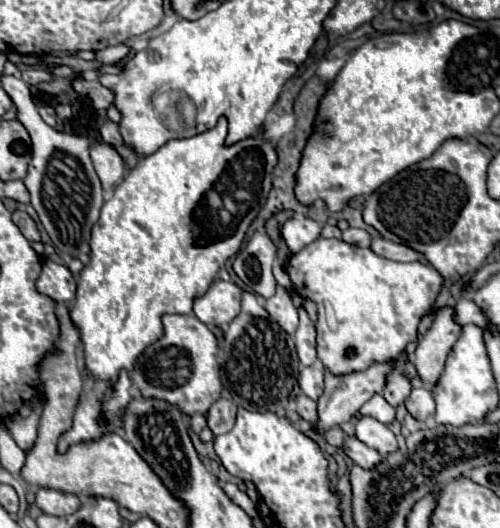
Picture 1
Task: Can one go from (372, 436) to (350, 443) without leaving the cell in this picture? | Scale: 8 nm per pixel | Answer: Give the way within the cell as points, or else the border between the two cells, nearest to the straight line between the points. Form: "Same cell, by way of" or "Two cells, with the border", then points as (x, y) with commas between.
Two cells, with the border (353, 434), (360, 441), (362, 441), (362, 443), (365, 443), (369, 448), (376, 449), (376, 451), (380, 453), (380, 455), (383, 455), (385, 458)

